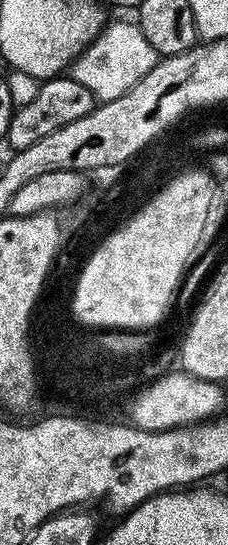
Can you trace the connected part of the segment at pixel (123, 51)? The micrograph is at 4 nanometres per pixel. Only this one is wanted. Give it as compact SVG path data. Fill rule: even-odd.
M107 25L102 33L70 63L68 74L80 84L84 84L99 103L104 103L124 96L126 90L137 84L155 63L156 55L146 38L141 36L118 38L117 28Z

